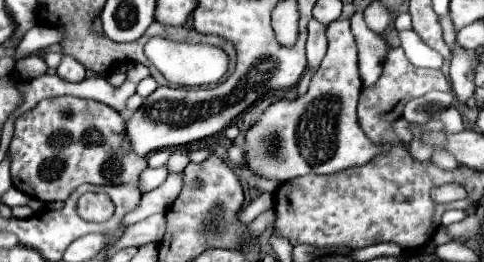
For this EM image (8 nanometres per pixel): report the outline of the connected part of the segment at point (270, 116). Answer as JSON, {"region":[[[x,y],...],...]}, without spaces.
{"region":[[[335,20],[327,28],[329,48],[303,98],[279,100],[269,106],[257,124],[245,134],[247,164],[253,172],[281,182],[305,174],[335,174],[367,164],[373,156],[385,154],[391,146],[373,142],[357,122],[357,100],[361,76],[357,70],[357,44],[349,20]]]}

